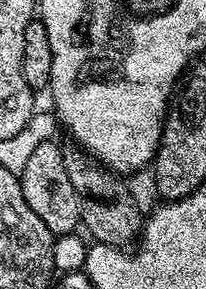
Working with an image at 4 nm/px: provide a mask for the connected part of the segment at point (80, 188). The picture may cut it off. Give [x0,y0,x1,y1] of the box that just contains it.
[62,142,144,250]

